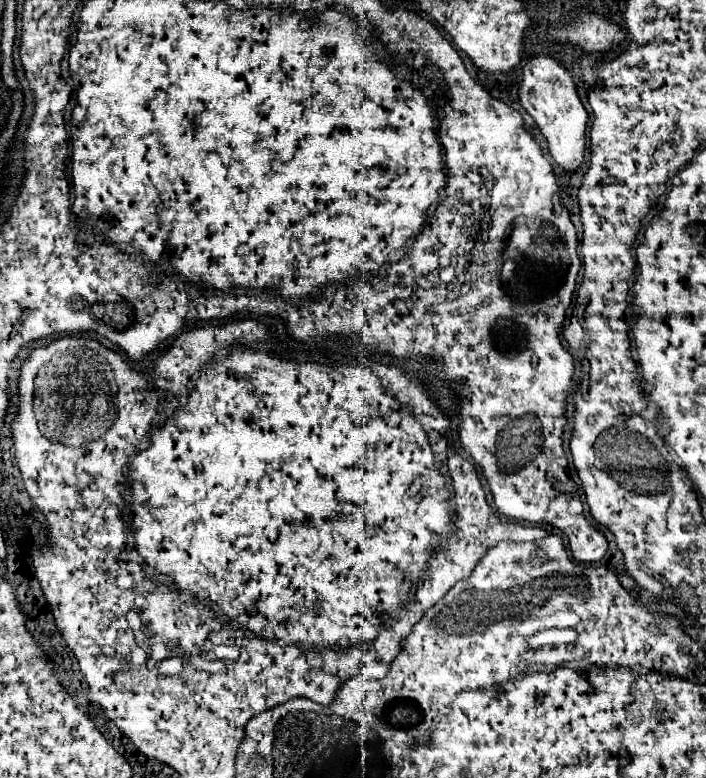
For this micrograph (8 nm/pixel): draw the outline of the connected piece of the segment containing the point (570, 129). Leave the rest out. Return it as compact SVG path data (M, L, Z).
M538 54L524 66L524 78L520 86L520 102L526 112L538 124L542 136L548 142L550 156L566 172L576 172L584 164L586 154L586 124L588 112L582 106L576 86L568 70L550 54Z

